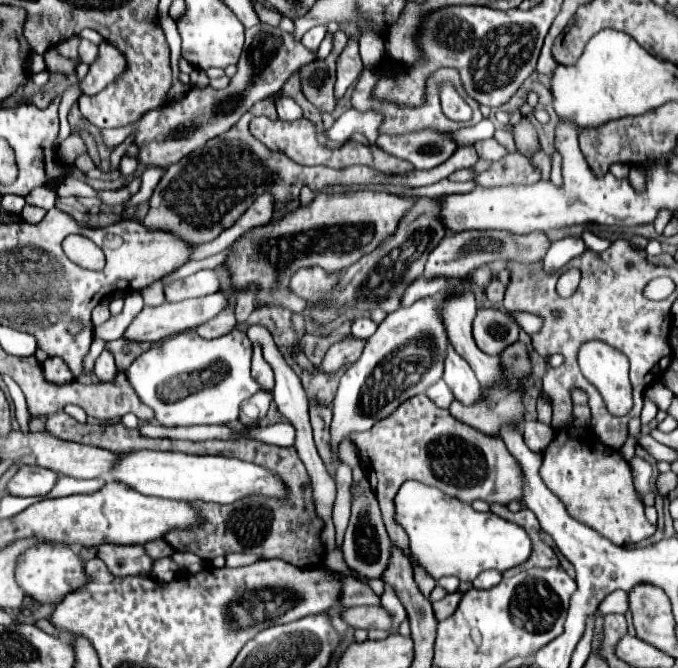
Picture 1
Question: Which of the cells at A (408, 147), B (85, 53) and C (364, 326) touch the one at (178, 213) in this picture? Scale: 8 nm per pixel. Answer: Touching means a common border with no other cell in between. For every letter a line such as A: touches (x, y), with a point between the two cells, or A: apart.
A: touches (438, 164)
B: apart
C: apart

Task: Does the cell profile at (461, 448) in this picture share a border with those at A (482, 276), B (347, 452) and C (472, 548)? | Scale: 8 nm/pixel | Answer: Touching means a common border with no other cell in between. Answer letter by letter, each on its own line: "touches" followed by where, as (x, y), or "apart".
A: touches (385, 416)
B: touches (357, 451)
C: touches (426, 485)

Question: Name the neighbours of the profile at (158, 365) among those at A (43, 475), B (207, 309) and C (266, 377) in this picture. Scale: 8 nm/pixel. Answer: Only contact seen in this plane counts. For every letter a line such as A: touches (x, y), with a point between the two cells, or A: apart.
A: apart
B: touches (174, 334)
C: touches (250, 369)

